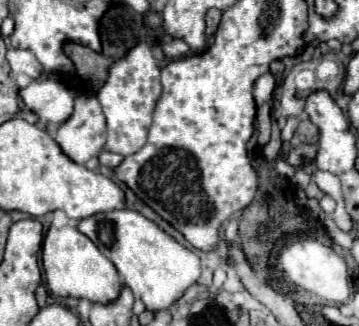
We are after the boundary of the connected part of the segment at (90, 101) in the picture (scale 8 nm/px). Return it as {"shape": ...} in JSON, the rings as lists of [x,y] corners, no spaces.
{"shape":[[[84,92],[76,98],[72,116],[60,124],[54,140],[58,142],[62,152],[76,164],[86,164],[92,156],[98,156],[102,152],[102,148],[106,144],[106,120],[104,120],[104,112],[92,92]]]}

